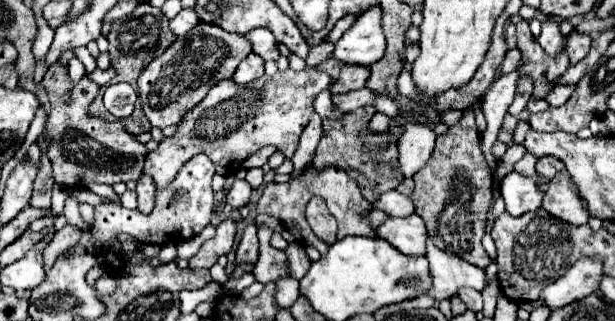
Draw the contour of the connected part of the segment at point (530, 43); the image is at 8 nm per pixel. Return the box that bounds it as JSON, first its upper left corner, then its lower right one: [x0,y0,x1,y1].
[518,22,568,98]

